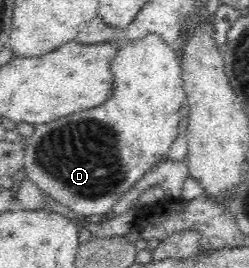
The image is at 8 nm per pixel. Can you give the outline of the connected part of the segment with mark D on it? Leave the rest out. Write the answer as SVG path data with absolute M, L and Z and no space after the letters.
M157 34L148 35L146 38L141 38L137 41L126 41L119 45L120 52L118 53L117 59L112 64L112 74L113 74L113 94L109 94L109 100L105 100L101 106L97 106L97 110L87 110L87 112L79 112L75 114L69 114L54 122L49 122L48 124L41 124L36 126L35 133L33 137L25 143L25 156L24 156L24 168L27 172L27 178L31 179L47 196L51 196L68 206L72 211L77 212L77 214L82 214L85 217L91 216L102 216L104 213L109 212L117 202L119 202L119 197L123 196L125 192L135 184L139 182L145 174L154 171L157 164L163 163L168 160L168 154L171 150L171 145L177 137L180 135L180 126L182 119L185 117L182 114L182 106L185 99L185 91L183 90L183 77L182 69L180 66L180 60L175 56L175 48L169 46L161 37Z

